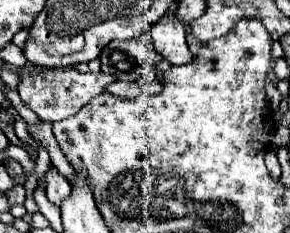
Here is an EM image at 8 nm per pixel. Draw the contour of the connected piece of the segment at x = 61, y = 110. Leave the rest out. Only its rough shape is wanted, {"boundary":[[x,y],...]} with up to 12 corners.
{"boundary":[[21,68],[19,94],[43,120],[77,114],[115,78]]}

